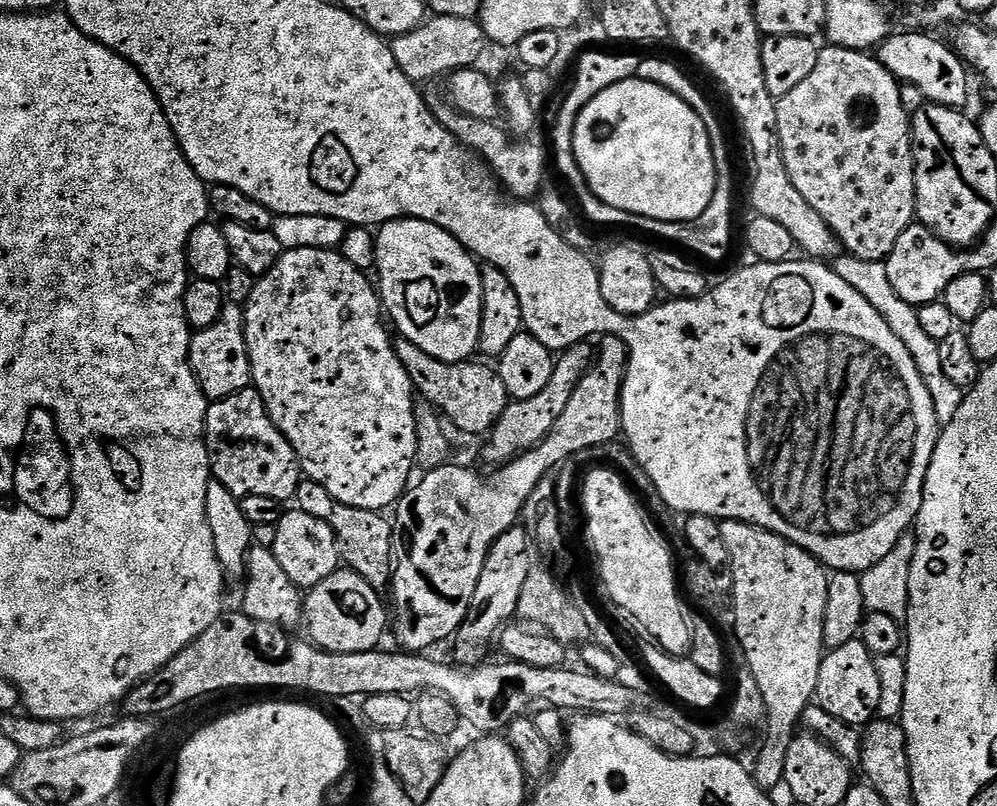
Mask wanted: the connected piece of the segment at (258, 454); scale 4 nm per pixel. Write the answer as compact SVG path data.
M255 387L243 388L241 392L209 403L204 419L204 445L215 483L226 486L232 496L274 498L281 502L291 501L295 497L302 479L300 461L287 438L268 417Z

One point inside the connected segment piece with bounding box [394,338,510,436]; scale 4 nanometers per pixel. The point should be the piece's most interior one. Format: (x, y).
(472, 397)

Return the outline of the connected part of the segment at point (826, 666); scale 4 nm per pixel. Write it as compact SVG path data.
M857 638L846 642L846 646L825 651L824 661L818 670L818 686L814 697L826 713L853 726L867 726L877 719L881 687L878 672L875 669L873 654L863 639Z

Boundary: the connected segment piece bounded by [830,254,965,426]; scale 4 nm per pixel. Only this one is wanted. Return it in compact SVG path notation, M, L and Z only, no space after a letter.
M840 254L831 261L830 267L833 272L836 272L838 278L842 278L842 282L852 286L882 316L890 330L898 336L912 356L920 377L925 382L925 388L929 391L929 398L933 402L933 412L937 422L941 426L949 424L954 414L958 414L958 406L964 400L965 393L946 378L940 362L940 345L922 330L917 309L902 298L898 298L898 294L894 294L894 288L890 286L890 280L886 274L886 263L879 260L860 260L856 256Z

